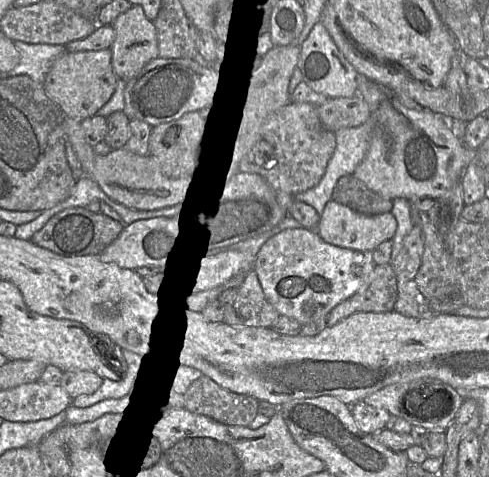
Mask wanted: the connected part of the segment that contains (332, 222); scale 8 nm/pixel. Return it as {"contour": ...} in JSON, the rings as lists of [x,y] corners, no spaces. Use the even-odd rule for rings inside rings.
{"contour":[[[330,200],[320,215],[316,231],[326,243],[368,253],[373,251],[380,243],[391,240],[396,228],[397,222],[391,211],[378,215],[365,215]]]}

